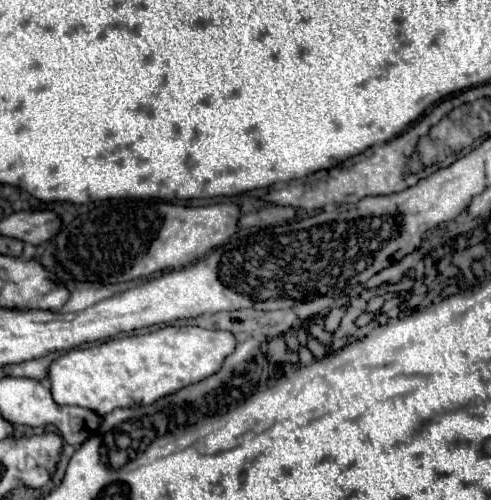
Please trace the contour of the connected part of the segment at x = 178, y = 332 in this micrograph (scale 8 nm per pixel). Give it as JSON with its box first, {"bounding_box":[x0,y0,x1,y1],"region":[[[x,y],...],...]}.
{"bounding_box":[48,326,236,416],"region":[[[164,326],[142,336],[124,336],[106,340],[90,348],[74,348],[58,356],[48,366],[50,392],[56,404],[80,406],[104,416],[116,408],[132,408],[136,404],[152,404],[166,394],[178,392],[182,386],[196,384],[220,370],[224,358],[236,348],[236,338],[224,330],[204,330],[196,326]]]}

